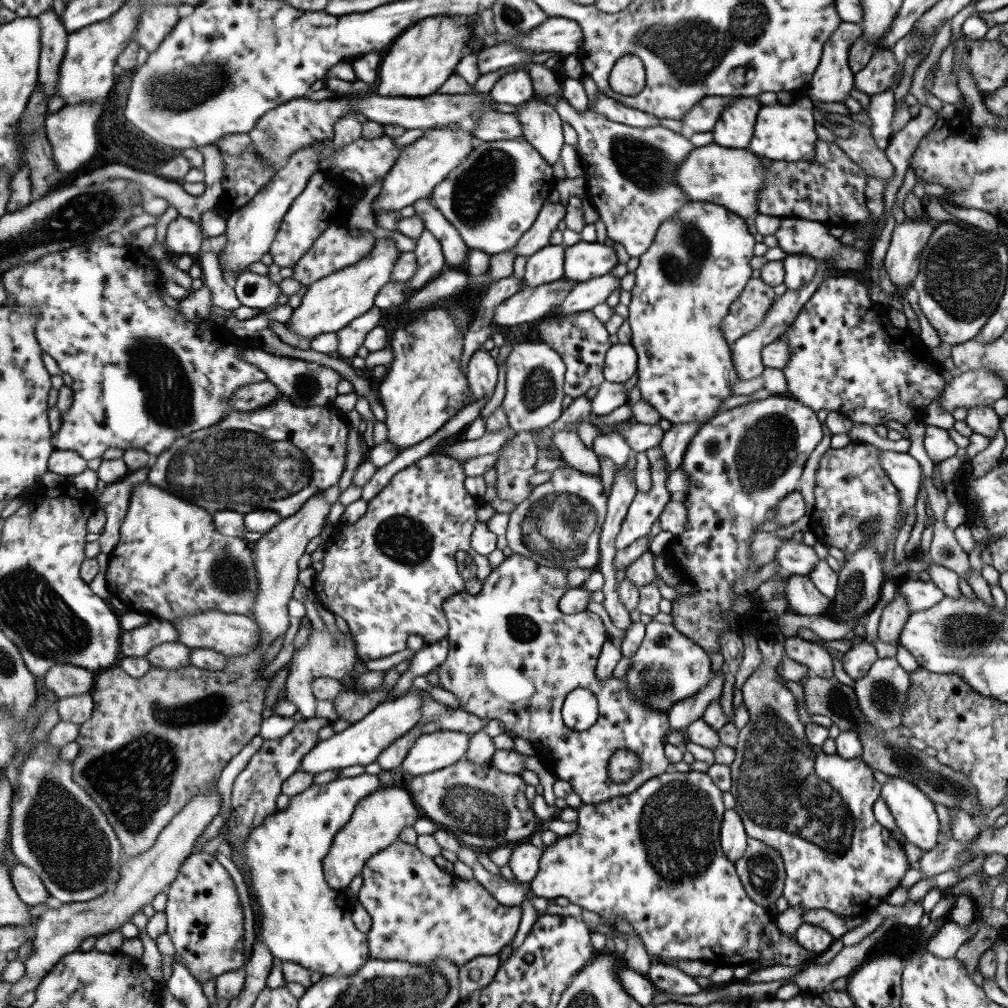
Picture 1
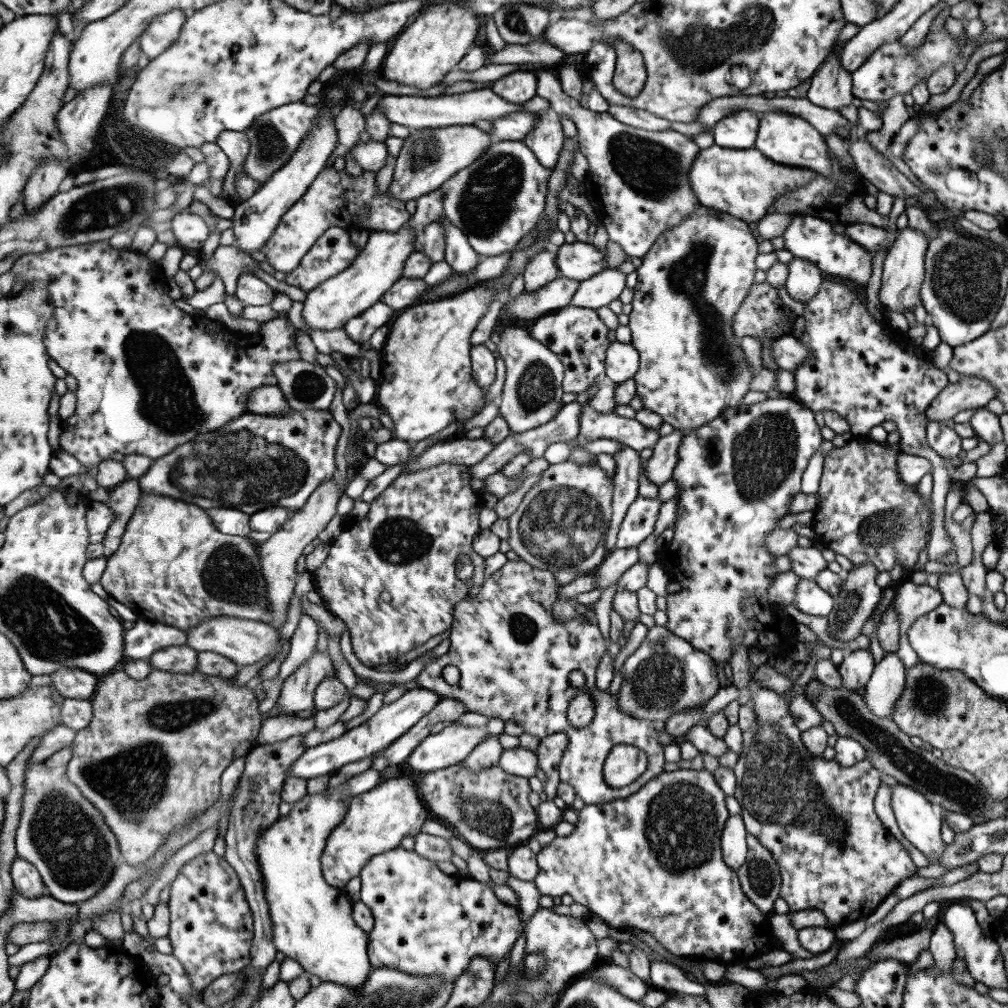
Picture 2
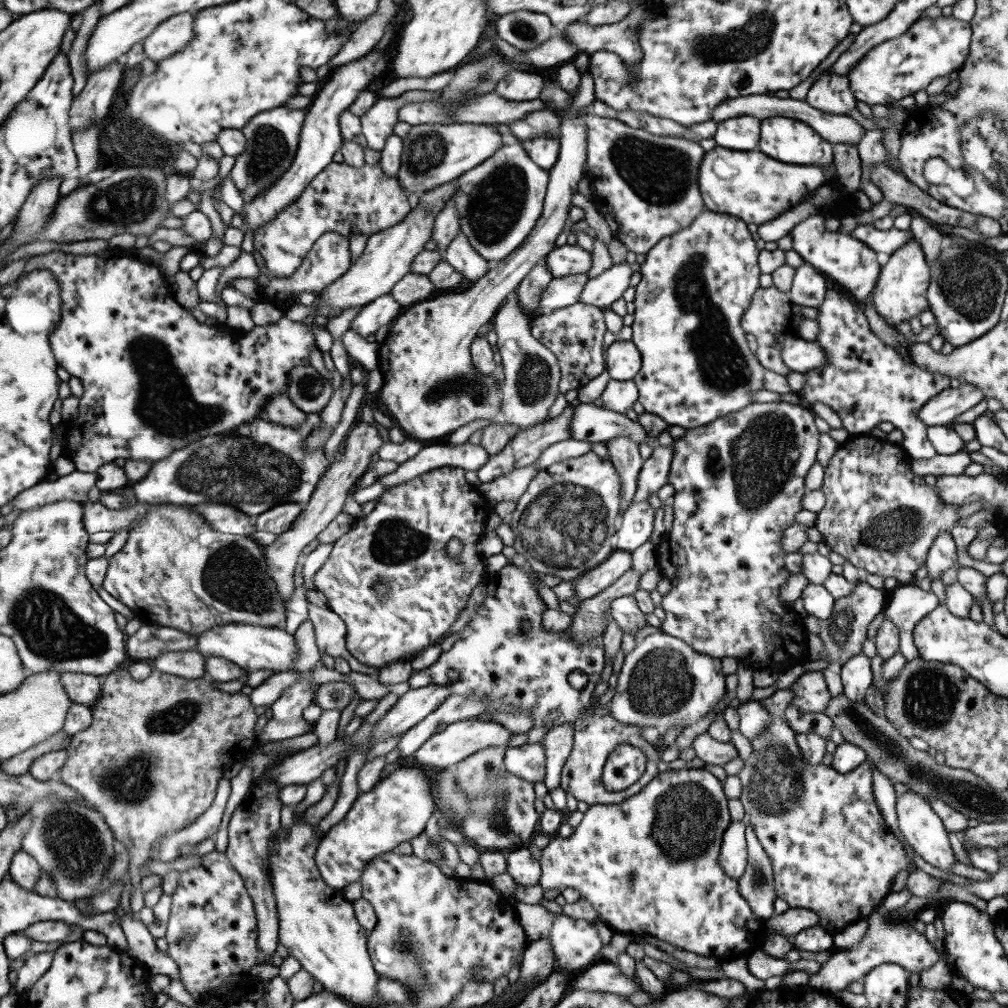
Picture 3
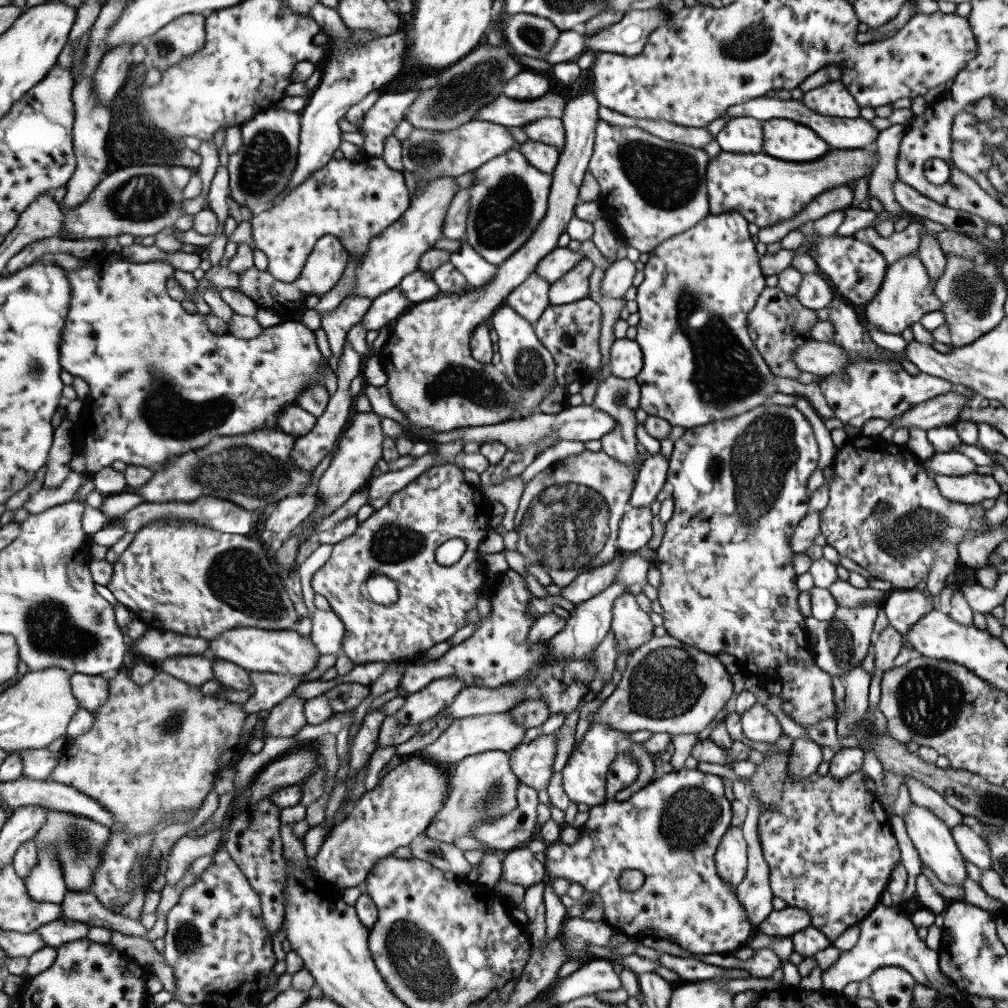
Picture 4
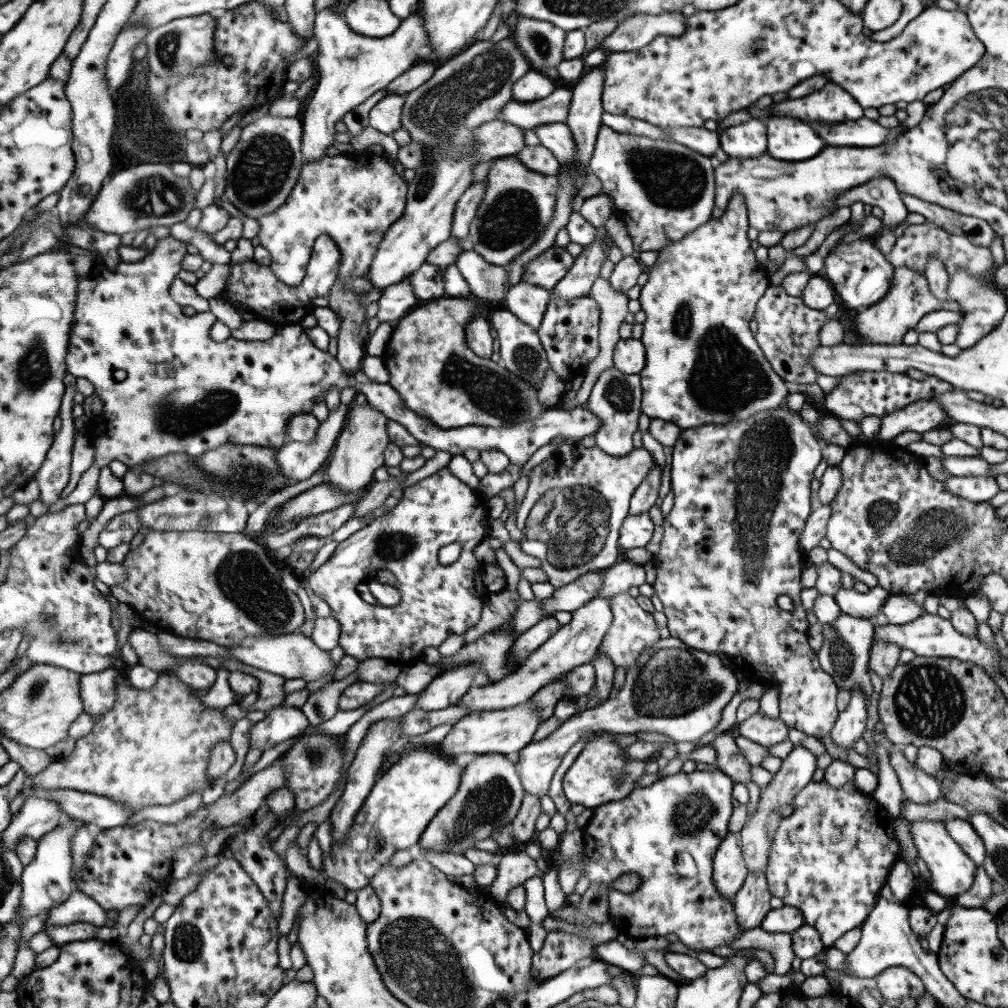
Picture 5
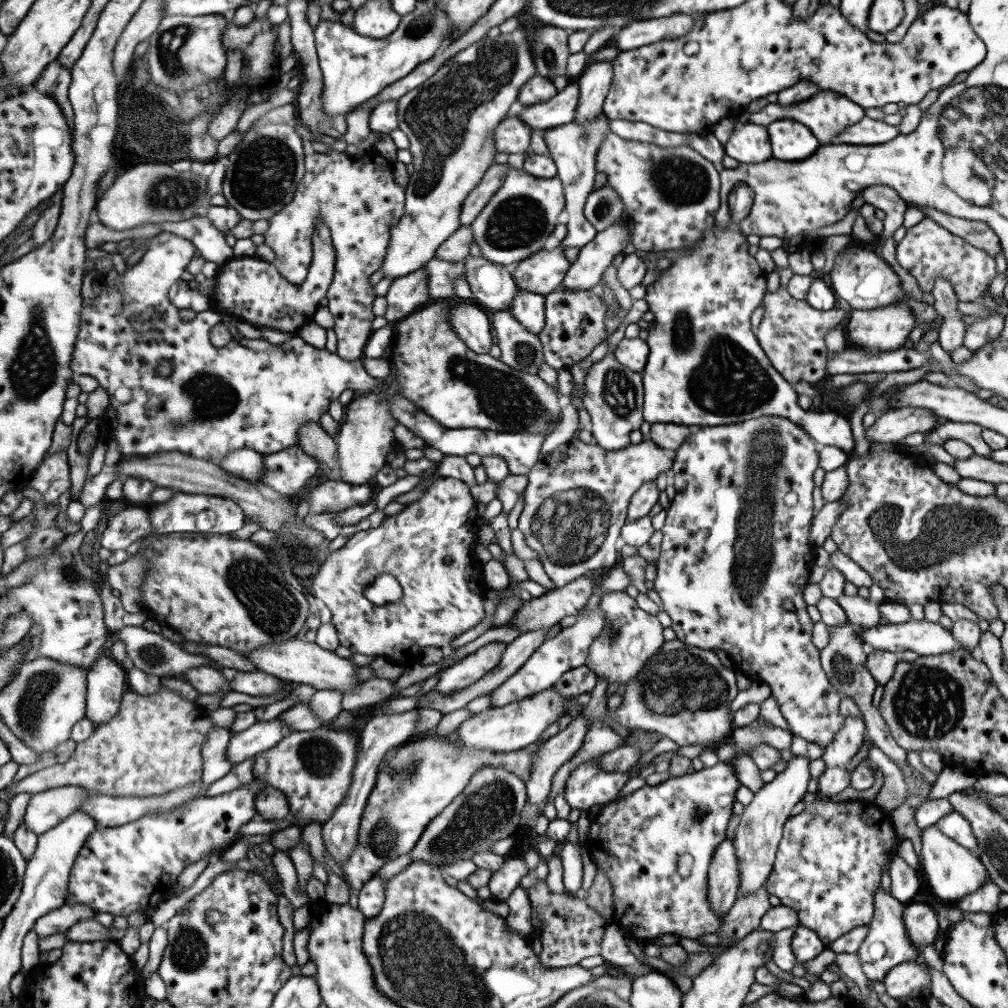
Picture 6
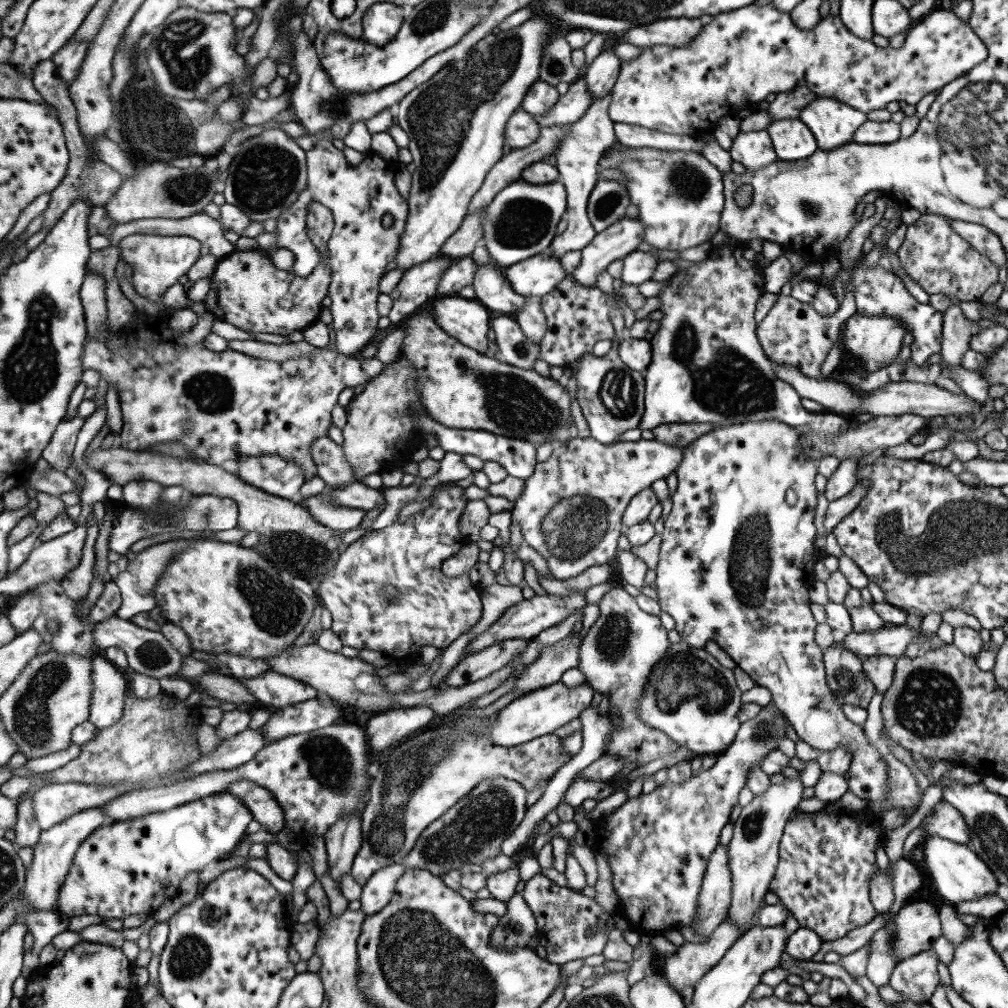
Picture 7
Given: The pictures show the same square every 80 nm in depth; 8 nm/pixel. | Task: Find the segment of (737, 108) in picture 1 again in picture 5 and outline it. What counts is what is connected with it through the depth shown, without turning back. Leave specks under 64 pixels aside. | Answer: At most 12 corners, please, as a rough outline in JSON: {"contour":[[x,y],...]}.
{"contour":[[749,118],[718,135],[731,158],[767,150],[766,127]]}

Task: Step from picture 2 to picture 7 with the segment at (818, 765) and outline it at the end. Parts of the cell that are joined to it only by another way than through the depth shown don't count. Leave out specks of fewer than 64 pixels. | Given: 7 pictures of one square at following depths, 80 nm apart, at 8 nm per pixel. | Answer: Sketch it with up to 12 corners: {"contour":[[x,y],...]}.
{"contour":[[872,811],[785,823],[773,892],[833,941],[875,915]]}

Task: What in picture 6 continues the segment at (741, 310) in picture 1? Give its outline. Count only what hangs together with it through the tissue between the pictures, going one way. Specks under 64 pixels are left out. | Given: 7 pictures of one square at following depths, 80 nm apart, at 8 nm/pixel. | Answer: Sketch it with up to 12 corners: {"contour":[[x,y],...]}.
{"contour":[[763,295],[755,338],[791,385],[827,375],[823,336],[852,308]]}

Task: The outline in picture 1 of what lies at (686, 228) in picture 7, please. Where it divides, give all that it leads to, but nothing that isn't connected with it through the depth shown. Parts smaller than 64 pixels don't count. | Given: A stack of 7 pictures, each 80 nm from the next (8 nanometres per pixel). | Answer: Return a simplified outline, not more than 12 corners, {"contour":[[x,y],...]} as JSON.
{"contour":[[527,69],[576,132],[585,193],[630,258],[688,201],[694,149],[663,126],[577,114],[557,74]]}

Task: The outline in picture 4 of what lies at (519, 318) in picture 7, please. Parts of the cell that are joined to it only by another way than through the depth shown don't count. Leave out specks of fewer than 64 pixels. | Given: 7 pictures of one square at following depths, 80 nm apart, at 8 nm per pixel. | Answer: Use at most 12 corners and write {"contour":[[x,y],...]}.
{"contour":[[531,272],[503,304],[532,325],[548,305],[550,283]]}

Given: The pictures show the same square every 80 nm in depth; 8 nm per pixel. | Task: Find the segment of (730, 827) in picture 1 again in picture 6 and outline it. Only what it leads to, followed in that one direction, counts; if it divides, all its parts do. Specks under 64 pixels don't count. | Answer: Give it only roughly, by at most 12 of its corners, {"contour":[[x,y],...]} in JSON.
{"contour":[[723,839],[706,872],[706,897],[725,914],[738,896],[732,839]]}

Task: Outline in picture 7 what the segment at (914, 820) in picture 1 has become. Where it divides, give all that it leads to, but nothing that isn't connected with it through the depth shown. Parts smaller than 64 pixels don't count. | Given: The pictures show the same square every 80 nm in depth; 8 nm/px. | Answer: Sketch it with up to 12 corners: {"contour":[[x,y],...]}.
{"contour":[[925,836],[921,871],[951,904],[1000,885],[965,845]]}

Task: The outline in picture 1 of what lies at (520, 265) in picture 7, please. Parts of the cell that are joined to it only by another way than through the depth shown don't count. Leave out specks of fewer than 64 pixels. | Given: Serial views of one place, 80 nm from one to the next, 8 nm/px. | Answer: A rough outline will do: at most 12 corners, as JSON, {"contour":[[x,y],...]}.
{"contour":[[578,241],[565,246],[563,278],[575,283],[607,274],[612,248]]}

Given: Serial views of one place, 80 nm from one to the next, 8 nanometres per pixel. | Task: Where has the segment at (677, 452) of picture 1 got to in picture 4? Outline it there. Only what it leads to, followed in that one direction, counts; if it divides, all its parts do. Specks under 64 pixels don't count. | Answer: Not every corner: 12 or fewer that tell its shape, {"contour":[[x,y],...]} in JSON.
{"contour":[[647,455],[628,507],[649,507],[666,482],[668,462]]}

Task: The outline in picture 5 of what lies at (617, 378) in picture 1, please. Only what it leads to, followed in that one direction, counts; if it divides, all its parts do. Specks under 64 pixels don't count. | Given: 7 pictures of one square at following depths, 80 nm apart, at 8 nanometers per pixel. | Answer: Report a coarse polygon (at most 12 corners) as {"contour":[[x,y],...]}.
{"contour":[[619,339],[612,366],[621,373],[638,374],[645,364],[639,339]]}

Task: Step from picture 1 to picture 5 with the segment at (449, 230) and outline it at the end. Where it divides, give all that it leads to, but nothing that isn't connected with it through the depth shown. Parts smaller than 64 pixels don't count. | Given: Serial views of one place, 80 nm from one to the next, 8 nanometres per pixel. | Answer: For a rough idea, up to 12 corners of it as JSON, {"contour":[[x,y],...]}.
{"contour":[[474,251],[461,252],[454,265],[470,296],[501,307],[508,272]]}

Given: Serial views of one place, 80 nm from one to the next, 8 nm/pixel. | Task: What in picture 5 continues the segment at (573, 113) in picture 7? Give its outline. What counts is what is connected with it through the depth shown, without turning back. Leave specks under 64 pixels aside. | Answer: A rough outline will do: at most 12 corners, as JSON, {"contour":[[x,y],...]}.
{"contour":[[572,89],[533,102],[510,100],[495,120],[520,129],[563,123]]}

